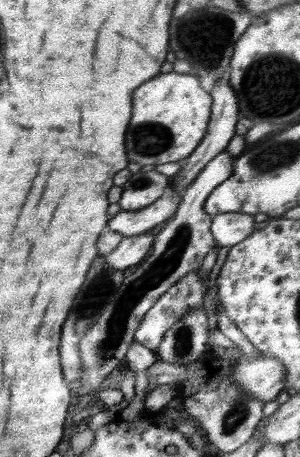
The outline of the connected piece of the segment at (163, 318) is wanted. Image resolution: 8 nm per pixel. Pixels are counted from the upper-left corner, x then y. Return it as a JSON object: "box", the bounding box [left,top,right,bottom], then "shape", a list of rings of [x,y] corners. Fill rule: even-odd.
{"box":[135,273,206,351],"shape":[[[192,273],[192,277],[184,277],[176,289],[160,296],[160,305],[144,318],[144,325],[136,330],[135,341],[144,347],[157,351],[166,331],[172,331],[173,325],[189,309],[204,303],[206,287],[200,282],[200,274]]]}

